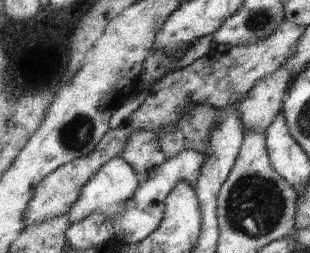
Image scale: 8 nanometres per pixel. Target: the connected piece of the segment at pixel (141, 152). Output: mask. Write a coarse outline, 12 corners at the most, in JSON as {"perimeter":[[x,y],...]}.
{"perimeter":[[150,130],[128,135],[120,157],[139,176],[153,167],[159,151]]}

